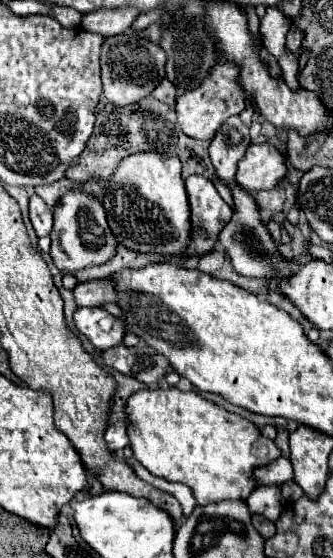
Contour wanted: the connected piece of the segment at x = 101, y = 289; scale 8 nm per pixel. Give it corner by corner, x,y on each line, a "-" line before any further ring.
96,279
96,281
78,283
74,287
74,299
78,307
100,307
102,303
116,301
116,293
108,279
100,279
100,281

